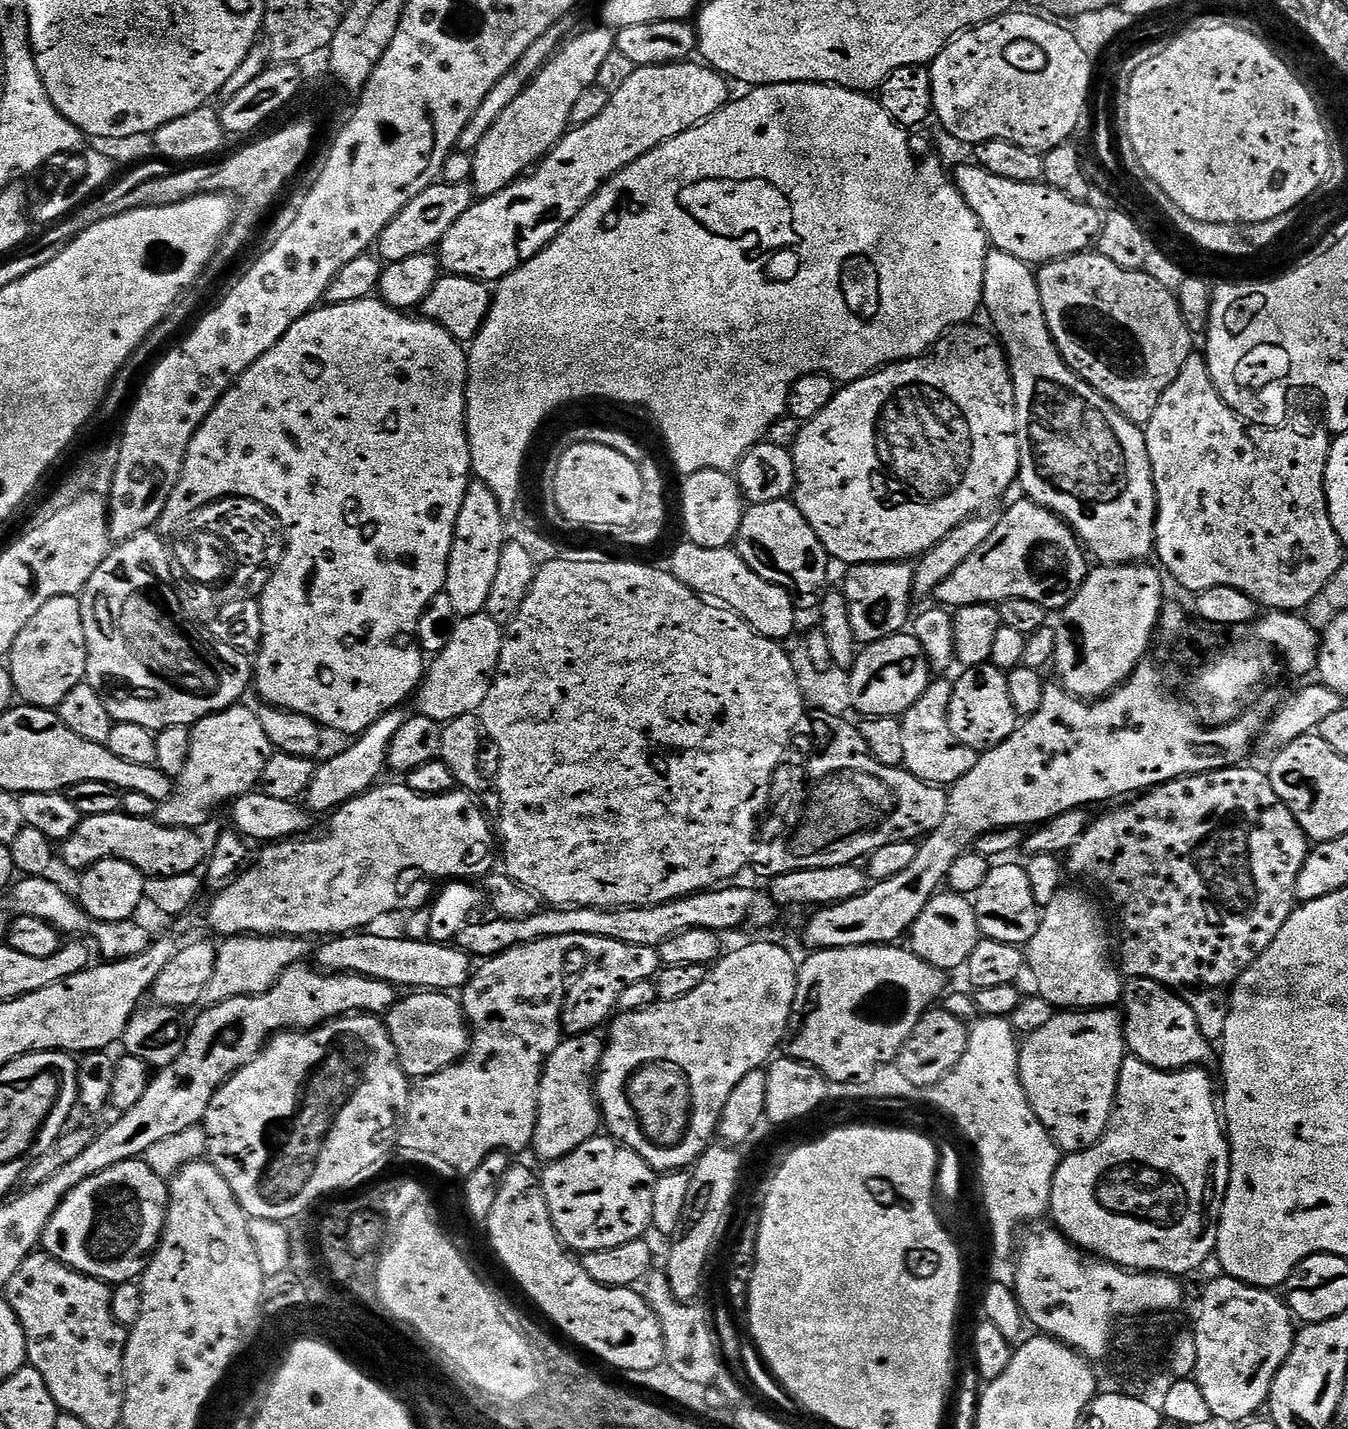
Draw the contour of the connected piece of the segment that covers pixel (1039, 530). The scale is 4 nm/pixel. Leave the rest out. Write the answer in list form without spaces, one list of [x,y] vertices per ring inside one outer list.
[[[1020,498],[1017,504],[1012,504],[1004,512],[1004,517],[999,517],[994,526],[994,534],[950,574],[934,593],[935,599],[941,605],[952,610],[959,610],[975,604],[995,605],[1006,598],[1027,598],[1030,602],[1038,602],[1043,608],[1049,610],[1063,610],[1078,594],[1084,585],[1084,579],[1090,571],[1089,557],[1086,555],[1085,545],[1081,544],[1079,536],[1072,528],[1041,504],[1035,504],[1027,498]]]

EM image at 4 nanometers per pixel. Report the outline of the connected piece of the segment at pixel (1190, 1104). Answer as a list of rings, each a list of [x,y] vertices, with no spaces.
[[[1128,1054],[1122,1062],[1122,1070],[1116,1087],[1116,1104],[1112,1108],[1112,1117],[1104,1137],[1094,1146],[1081,1152],[1067,1153],[1061,1159],[1058,1170],[1054,1174],[1052,1193],[1050,1194],[1051,1223],[1075,1244],[1076,1247],[1109,1260],[1119,1268],[1127,1268],[1134,1272],[1162,1272],[1169,1276],[1184,1278],[1187,1272],[1195,1273],[1202,1266],[1206,1256],[1215,1253],[1216,1235],[1220,1229],[1220,1211],[1228,1193],[1230,1170],[1232,1169],[1232,1149],[1228,1146],[1225,1125],[1222,1123],[1222,1112],[1218,1107],[1218,1096],[1212,1093],[1212,1080],[1203,1067],[1181,1068],[1174,1072],[1163,1072],[1160,1068],[1142,1062],[1138,1057]]]

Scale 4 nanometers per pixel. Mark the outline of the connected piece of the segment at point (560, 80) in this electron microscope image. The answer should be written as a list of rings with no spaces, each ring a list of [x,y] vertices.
[[[603,26],[576,36],[557,51],[547,66],[528,83],[526,90],[502,110],[502,118],[490,126],[490,134],[471,153],[471,185],[477,197],[493,196],[506,190],[544,159],[569,131],[574,102],[598,78],[598,66],[613,52],[615,35]]]

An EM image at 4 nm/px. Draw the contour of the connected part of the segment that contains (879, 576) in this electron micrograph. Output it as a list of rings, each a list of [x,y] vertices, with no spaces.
[[[893,562],[891,564],[853,564],[844,576],[842,591],[846,602],[850,606],[850,626],[854,626],[854,634],[861,645],[867,646],[885,640],[888,636],[903,633],[909,627],[910,615],[908,607],[914,601],[912,591],[912,574],[914,568],[908,562]]]

